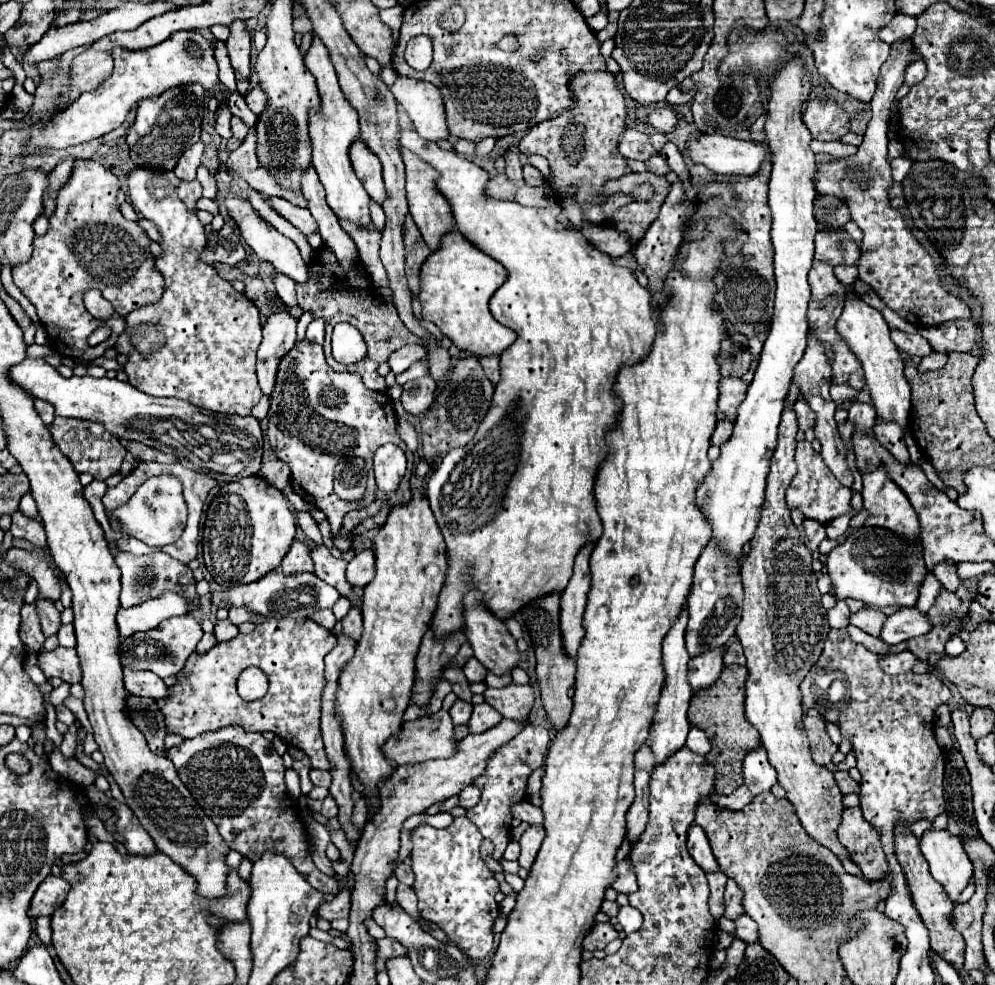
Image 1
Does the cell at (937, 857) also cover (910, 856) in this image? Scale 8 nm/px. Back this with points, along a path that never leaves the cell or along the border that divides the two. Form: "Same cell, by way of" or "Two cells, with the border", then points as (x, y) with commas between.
Two cells, with the border (919, 839), (921, 853), (928, 861), (932, 876), (944, 887), (945, 893), (948, 893), (948, 896), (955, 905)

